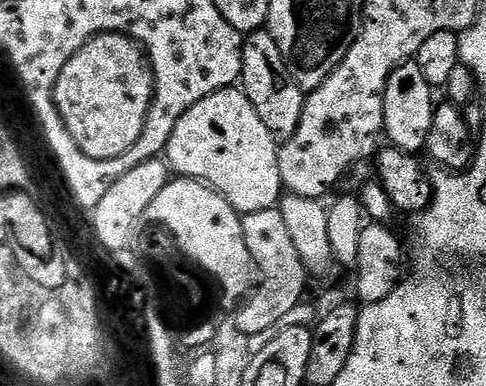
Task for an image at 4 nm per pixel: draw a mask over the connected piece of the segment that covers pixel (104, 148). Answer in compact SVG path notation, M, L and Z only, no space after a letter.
M102 33L85 42L84 48L64 66L53 92L54 106L73 143L84 155L102 162L123 155L140 138L146 126L147 113L154 99L154 70L149 57L135 40L125 34Z

